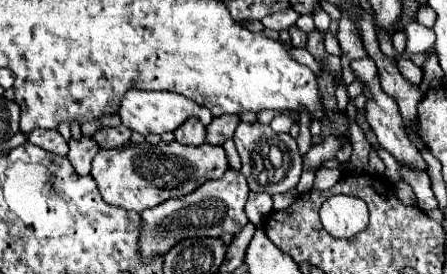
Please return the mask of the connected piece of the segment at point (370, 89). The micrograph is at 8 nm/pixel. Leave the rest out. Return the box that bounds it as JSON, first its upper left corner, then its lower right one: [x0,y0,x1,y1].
[351,57,427,171]

